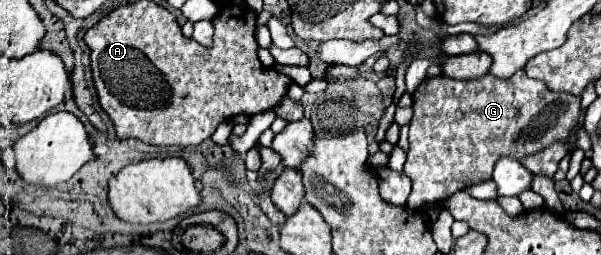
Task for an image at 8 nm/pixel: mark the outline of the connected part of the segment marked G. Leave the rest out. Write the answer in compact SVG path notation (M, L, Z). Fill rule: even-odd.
M517 70L509 80L499 80L491 74L471 80L455 80L447 76L423 80L413 94L415 116L409 124L411 148L403 166L403 174L413 182L407 208L419 210L425 202L443 202L451 194L465 190L469 184L491 180L493 162L497 162L501 156L519 160L543 150L553 142L561 140L567 144L567 138L579 118L579 100L581 98L575 98L573 94L551 92L541 80L531 80L525 70Z

